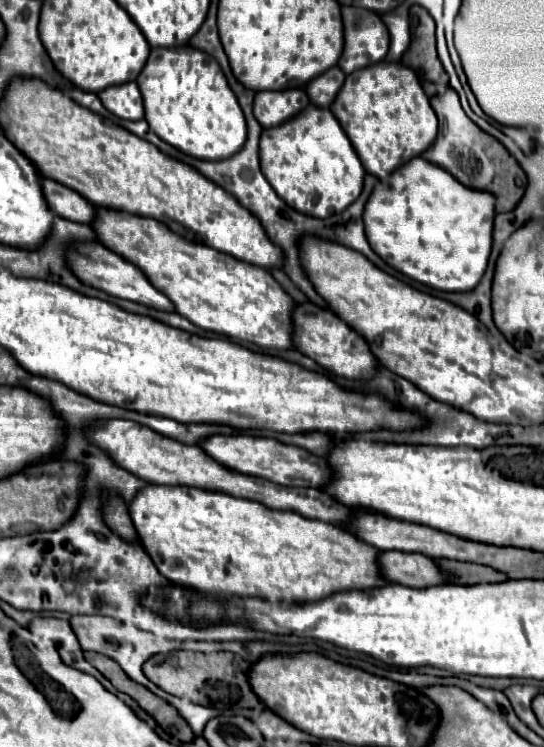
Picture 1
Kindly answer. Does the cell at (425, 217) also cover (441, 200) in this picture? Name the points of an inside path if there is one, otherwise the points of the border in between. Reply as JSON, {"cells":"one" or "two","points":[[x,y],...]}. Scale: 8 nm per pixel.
{"cells":"one","points":[[428,213]]}

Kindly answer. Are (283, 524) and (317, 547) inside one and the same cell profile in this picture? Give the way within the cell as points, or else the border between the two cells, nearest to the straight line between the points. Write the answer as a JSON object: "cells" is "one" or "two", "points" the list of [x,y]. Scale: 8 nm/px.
{"cells":"one","points":[[317,543]]}

